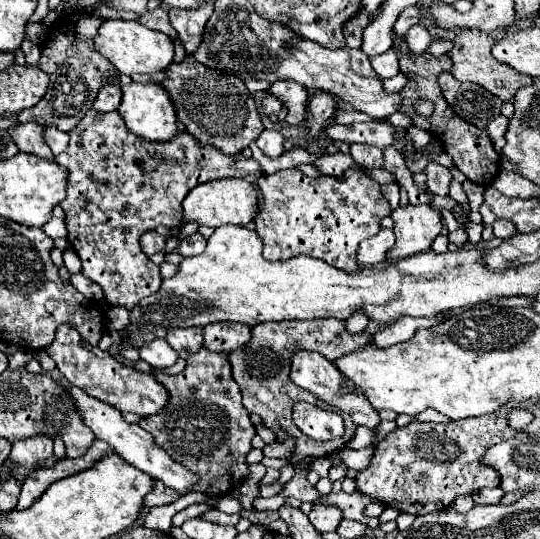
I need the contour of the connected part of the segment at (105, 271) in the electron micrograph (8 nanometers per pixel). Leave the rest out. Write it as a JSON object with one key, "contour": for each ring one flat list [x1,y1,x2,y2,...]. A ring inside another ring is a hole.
{"contour":[[91,108,69,132,69,138,67,150,55,158,69,170,67,198,59,204,65,210,69,244,83,262,81,274,103,288,103,294,111,306,123,306,127,310,131,310,145,296,155,294,163,282,159,266,155,266,139,246,141,234,155,230,161,224,167,228,183,226,181,202,197,184,229,176,243,178,261,172,261,166,253,158,245,158,243,154,229,156,221,150,215,150,215,146,199,146,199,142,195,142,187,130,179,130,171,142,143,142,143,138,135,138,135,134,123,126,119,112,99,114]]}

